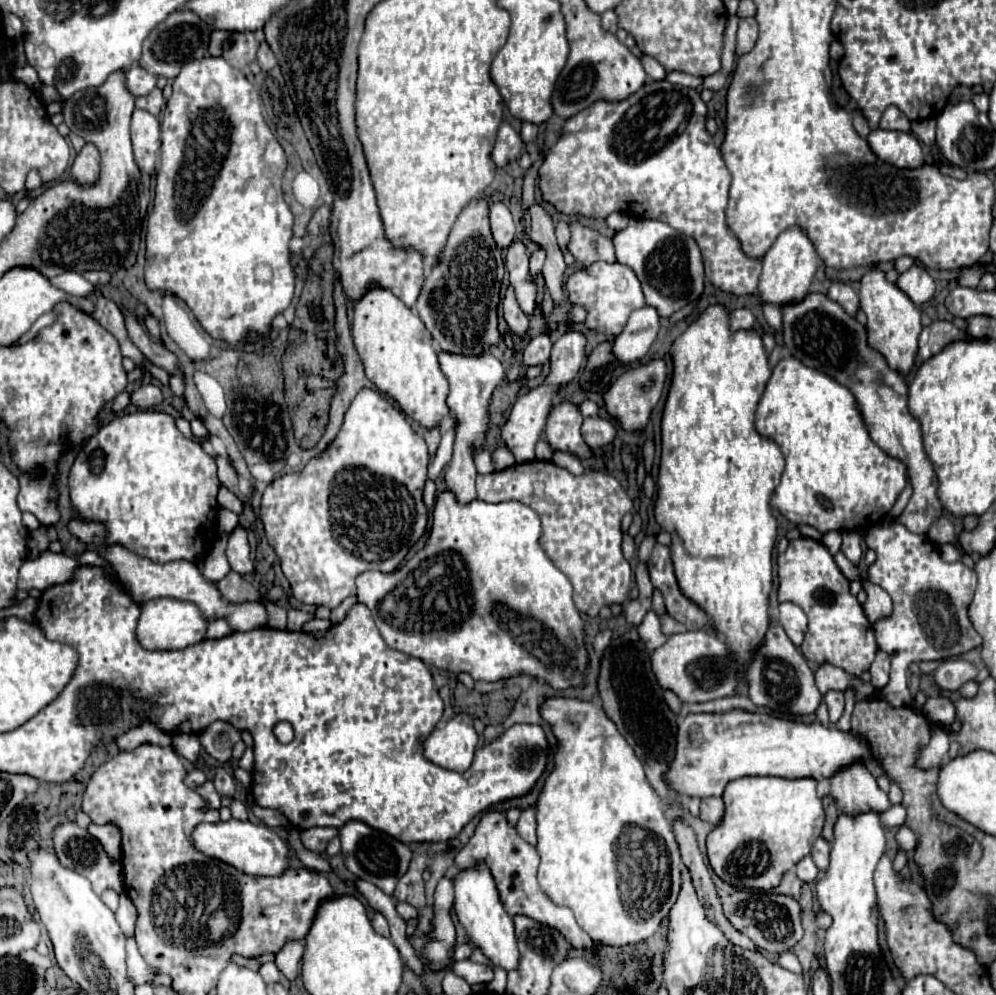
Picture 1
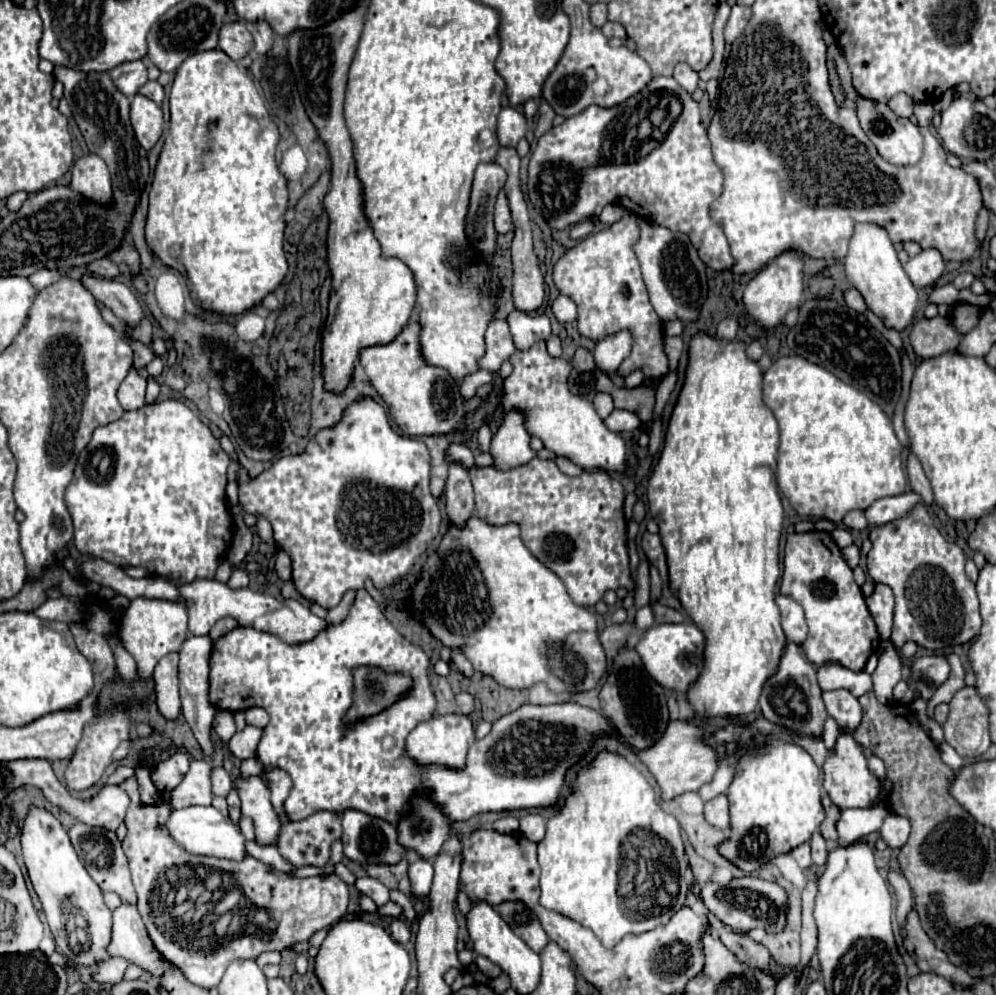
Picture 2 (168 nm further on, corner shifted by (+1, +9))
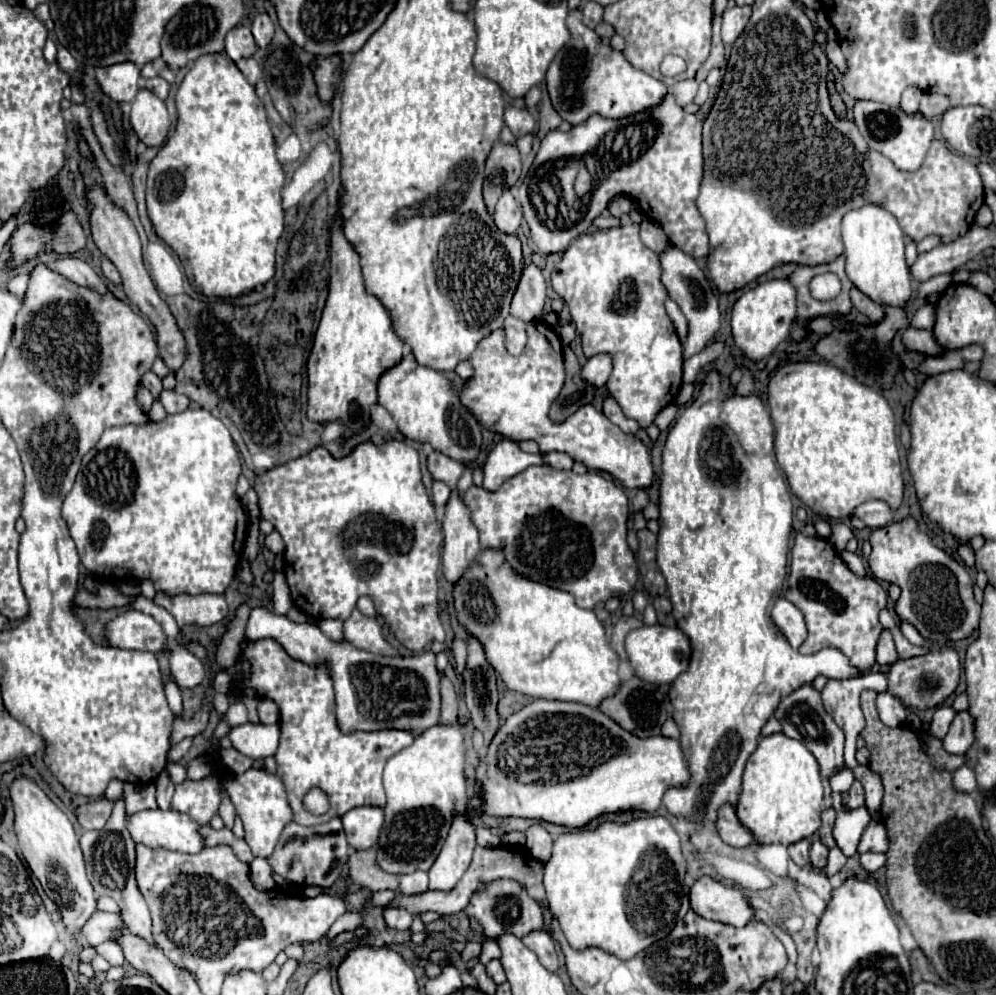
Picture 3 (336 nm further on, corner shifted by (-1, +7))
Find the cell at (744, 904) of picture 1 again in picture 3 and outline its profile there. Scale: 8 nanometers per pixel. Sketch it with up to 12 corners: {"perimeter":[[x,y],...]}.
{"perimeter":[[709,876],[695,880],[691,910],[745,926],[753,908],[741,890]]}

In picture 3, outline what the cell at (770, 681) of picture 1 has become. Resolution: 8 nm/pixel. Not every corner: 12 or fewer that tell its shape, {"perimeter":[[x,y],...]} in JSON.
{"perimeter":[[809,684],[775,718],[807,746],[829,780],[843,760],[843,730]]}

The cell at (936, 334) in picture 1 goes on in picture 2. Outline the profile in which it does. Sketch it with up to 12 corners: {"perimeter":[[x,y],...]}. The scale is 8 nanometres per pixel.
{"perimeter":[[923,318],[911,328],[919,358],[955,350],[963,340],[951,318]]}

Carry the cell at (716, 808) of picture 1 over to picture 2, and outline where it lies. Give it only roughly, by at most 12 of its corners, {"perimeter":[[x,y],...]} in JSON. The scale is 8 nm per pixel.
{"perimeter":[[719,794],[705,804],[705,820],[729,826],[729,802]]}

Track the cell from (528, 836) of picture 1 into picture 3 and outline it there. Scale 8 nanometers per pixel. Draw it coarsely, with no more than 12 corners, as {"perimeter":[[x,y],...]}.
{"perimeter":[[535,824],[527,830],[527,850],[545,864],[551,858],[551,834]]}

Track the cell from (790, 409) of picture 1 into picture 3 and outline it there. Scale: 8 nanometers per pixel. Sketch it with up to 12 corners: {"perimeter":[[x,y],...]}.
{"perimeter":[[825,362],[769,382],[775,456],[815,514],[897,510],[885,396]]}

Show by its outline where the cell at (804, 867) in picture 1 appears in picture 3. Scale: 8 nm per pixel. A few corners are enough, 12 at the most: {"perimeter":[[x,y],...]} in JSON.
{"perimeter":[[809,840],[789,846],[789,856],[797,866],[807,866]]}

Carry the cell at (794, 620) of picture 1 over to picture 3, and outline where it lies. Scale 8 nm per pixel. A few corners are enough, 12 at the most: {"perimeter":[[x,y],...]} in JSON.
{"perimeter":[[785,598],[771,618],[785,640],[799,648],[807,638],[803,614]]}

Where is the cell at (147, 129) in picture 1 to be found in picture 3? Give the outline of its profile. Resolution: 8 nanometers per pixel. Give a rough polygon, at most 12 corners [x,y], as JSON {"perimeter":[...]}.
{"perimeter":[[137,92],[131,124],[145,146],[161,146],[169,132],[165,102]]}

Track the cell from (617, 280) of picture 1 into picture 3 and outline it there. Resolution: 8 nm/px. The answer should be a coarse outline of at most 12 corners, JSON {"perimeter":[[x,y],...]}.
{"perimeter":[[639,226],[579,236],[551,274],[587,358],[641,428],[683,348]]}

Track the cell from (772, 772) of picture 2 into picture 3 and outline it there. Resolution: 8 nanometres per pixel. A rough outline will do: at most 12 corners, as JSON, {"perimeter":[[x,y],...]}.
{"perimeter":[[783,732],[747,760],[735,808],[761,844],[821,826],[815,756]]}

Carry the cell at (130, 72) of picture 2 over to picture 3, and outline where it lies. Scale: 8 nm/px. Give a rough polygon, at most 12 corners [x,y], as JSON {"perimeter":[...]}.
{"perimeter":[[131,62],[95,68],[99,90],[115,102],[137,94],[139,68]]}

